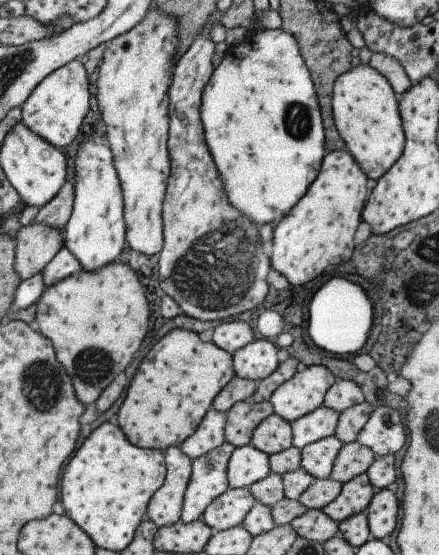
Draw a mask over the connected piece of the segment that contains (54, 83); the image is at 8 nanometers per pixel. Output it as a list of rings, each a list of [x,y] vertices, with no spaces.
[[[76,60],[58,67],[44,77],[20,105],[20,122],[51,145],[65,151],[73,139],[79,137],[81,121],[89,111],[89,85],[83,65]]]

